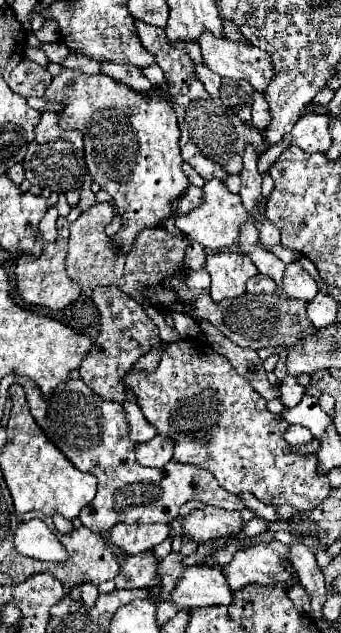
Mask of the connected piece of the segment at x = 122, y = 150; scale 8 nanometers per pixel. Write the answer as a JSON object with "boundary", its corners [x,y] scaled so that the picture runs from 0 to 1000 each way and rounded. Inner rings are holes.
{"boundary":[[[185,107],[185,114],[161,120],[150,136],[132,142],[126,155],[138,161],[185,164],[185,174],[173,177],[173,199],[185,205],[214,202],[243,212],[261,275],[273,288],[284,288],[296,300],[326,306],[326,313],[343,319],[343,335],[355,338],[361,354],[355,354],[355,363],[331,373],[331,392],[343,392],[349,401],[372,401],[372,395],[384,395],[413,363],[466,360],[490,344],[519,341],[507,332],[507,319],[548,303],[554,284],[531,269],[531,259],[537,259],[531,234],[525,234],[531,209],[519,199],[513,174],[490,158],[478,158],[460,148],[460,142],[449,142],[431,155],[419,155],[413,148],[390,145],[367,133],[337,130],[308,117],[255,120],[232,111]]]}

